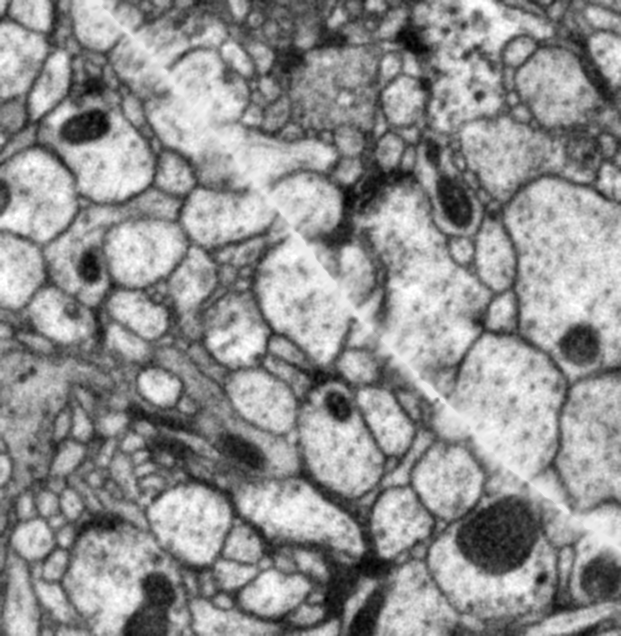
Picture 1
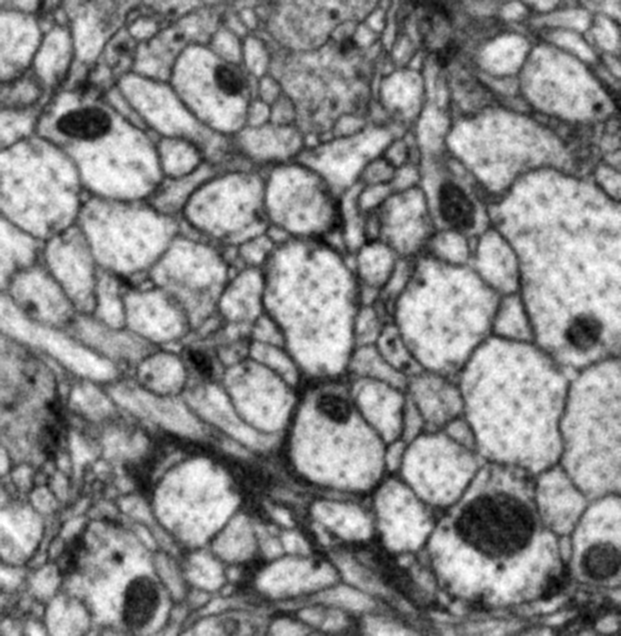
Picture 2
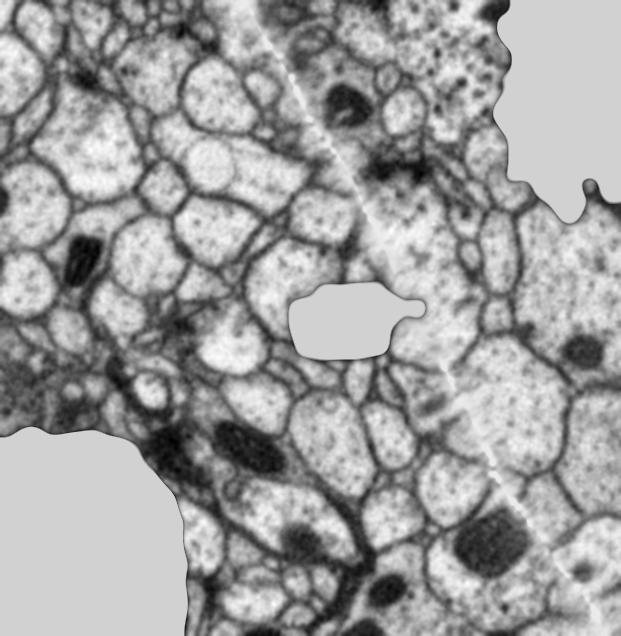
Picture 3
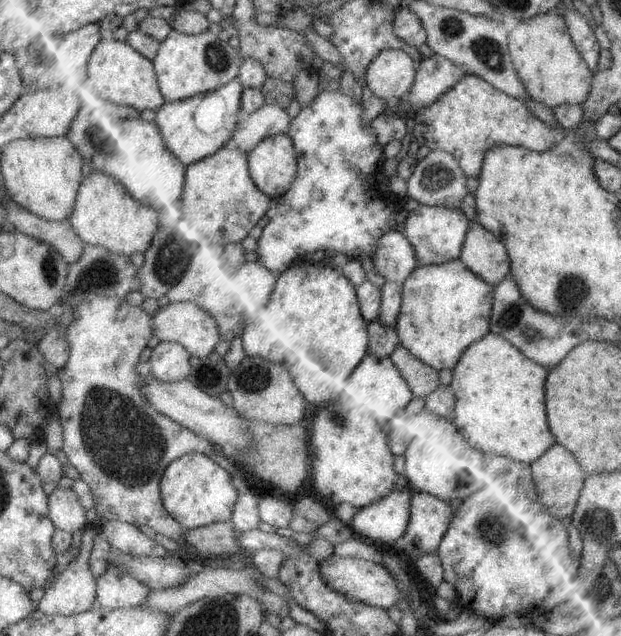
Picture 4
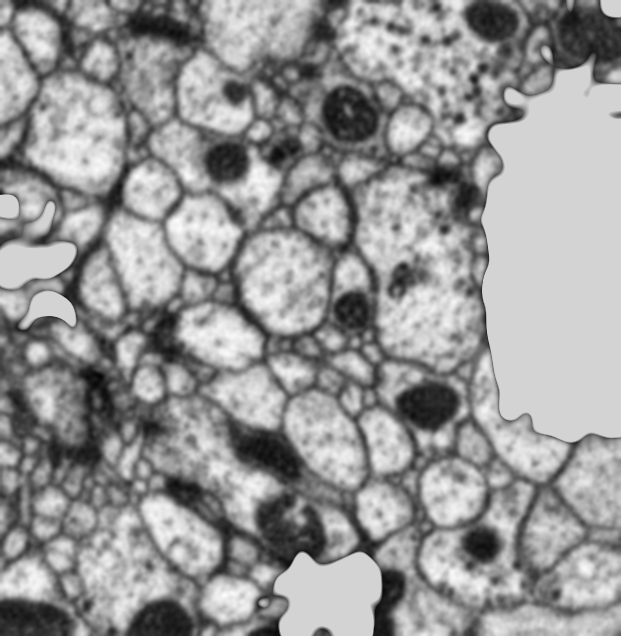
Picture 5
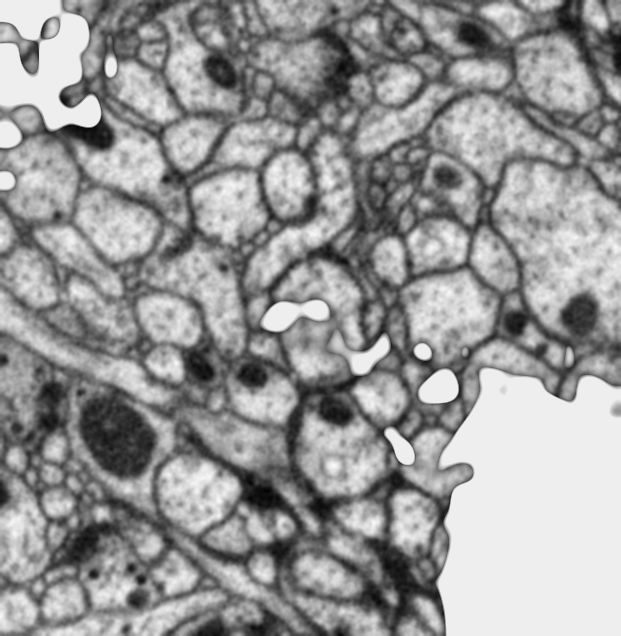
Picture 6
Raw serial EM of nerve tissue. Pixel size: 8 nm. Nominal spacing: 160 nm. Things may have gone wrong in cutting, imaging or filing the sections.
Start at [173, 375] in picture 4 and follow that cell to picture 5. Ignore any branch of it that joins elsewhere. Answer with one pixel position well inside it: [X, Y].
[147, 387]

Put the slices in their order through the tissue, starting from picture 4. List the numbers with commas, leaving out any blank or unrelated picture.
4, 6, 2, 1, 3, 5

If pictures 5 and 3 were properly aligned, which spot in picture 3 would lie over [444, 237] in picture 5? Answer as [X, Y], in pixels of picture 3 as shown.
[440, 230]

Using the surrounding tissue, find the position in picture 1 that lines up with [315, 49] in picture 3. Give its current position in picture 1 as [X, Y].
[314, 51]

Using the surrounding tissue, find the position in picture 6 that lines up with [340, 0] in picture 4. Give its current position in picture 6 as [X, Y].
[345, 5]

